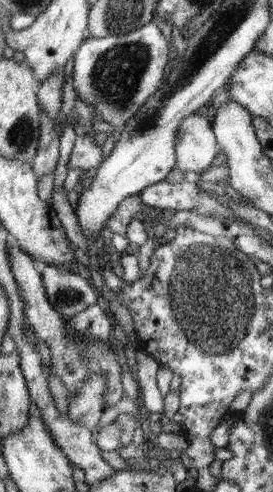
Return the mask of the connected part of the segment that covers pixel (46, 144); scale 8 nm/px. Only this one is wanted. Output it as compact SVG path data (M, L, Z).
M42 116L42 137L39 138L38 154L31 160L36 175L54 172L60 157L60 133L55 130L55 121L49 116Z

